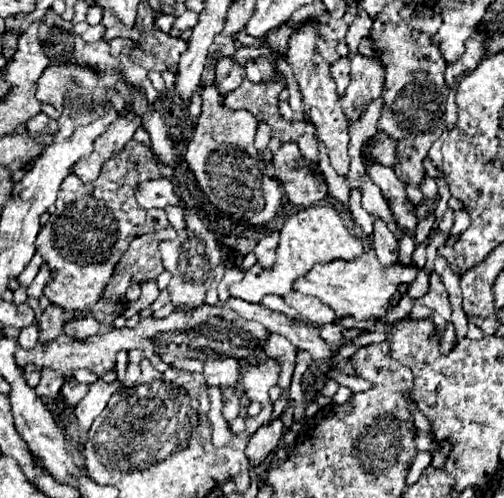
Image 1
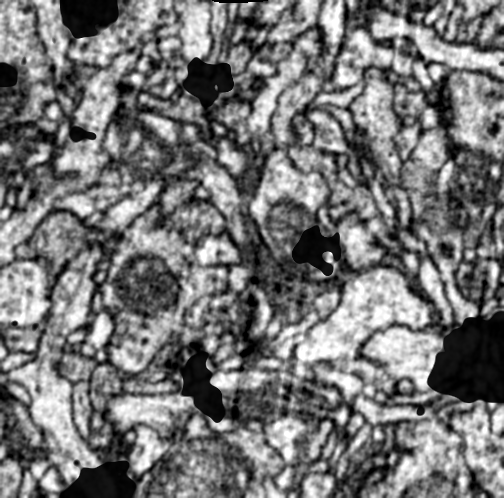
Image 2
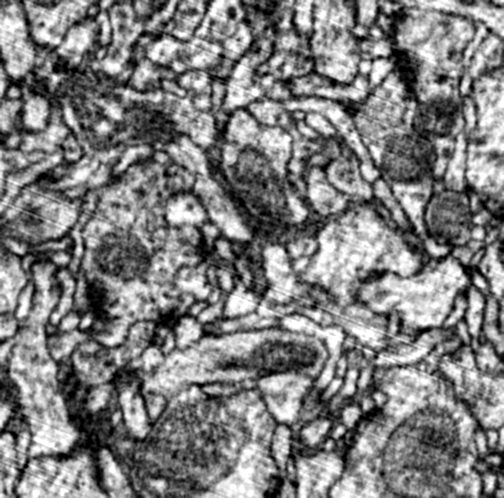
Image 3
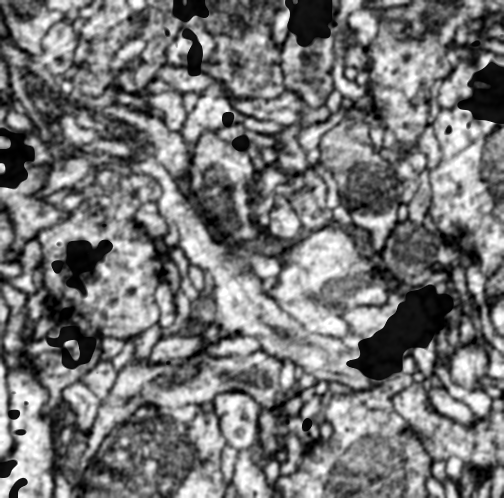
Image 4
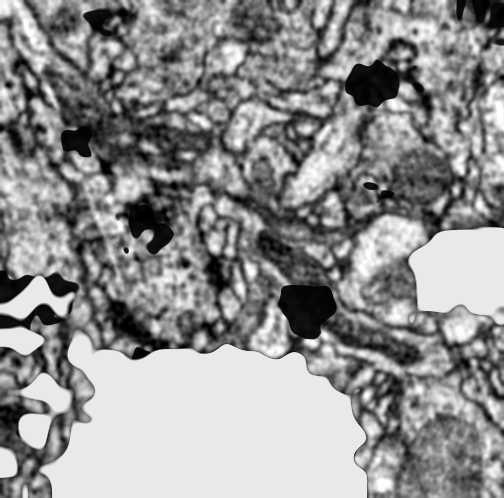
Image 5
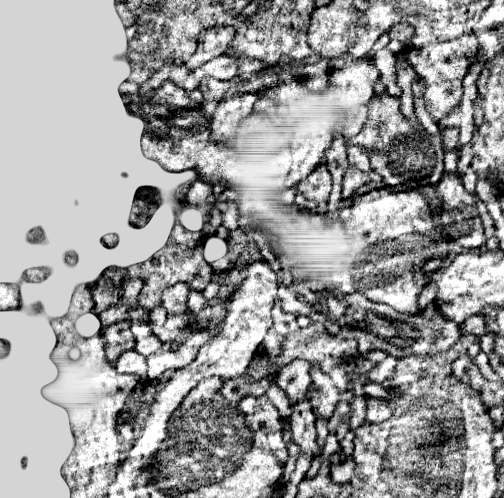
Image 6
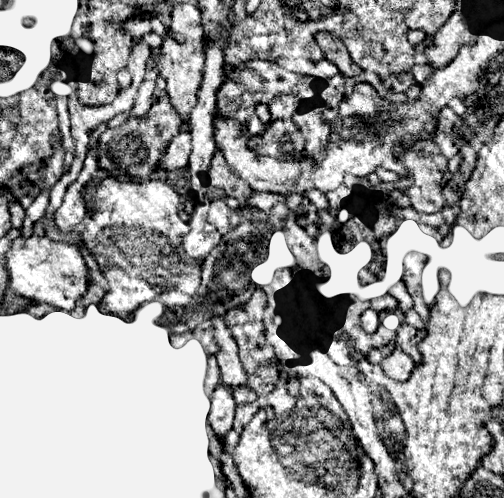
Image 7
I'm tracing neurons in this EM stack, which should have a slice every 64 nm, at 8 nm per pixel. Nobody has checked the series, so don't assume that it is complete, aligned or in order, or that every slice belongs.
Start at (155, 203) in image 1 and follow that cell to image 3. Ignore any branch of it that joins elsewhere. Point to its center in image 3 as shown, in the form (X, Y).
(183, 209)

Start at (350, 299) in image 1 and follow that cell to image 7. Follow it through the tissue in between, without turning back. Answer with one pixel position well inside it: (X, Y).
(40, 270)

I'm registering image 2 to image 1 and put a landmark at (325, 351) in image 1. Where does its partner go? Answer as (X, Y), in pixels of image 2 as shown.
(376, 418)

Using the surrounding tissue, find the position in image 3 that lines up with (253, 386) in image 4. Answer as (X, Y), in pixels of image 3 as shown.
(303, 361)

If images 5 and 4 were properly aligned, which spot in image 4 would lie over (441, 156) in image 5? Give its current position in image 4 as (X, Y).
(396, 170)

